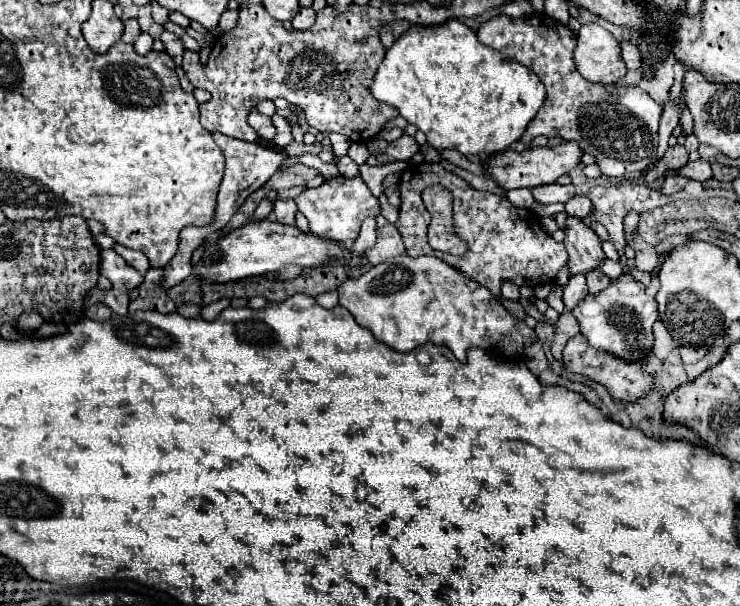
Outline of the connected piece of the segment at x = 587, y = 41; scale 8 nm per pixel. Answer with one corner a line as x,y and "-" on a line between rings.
586,24
580,28
574,62
586,80
616,84
620,78
624,78
626,64
620,54
620,44
602,26

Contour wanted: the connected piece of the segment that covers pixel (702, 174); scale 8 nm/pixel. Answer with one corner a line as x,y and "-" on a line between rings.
696,160
696,162
688,162
680,172
668,172
668,174
680,174
680,176
686,176
690,180
706,182
712,178
712,168
710,168
710,162

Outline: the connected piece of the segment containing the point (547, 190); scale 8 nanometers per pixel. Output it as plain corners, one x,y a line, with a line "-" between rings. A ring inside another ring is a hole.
544,184
536,186
532,190
532,196
540,204
552,204
552,202
568,202
574,196
574,186
560,186
560,184

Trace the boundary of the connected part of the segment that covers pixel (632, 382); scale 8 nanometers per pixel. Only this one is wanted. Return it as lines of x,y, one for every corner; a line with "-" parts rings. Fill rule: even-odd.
574,336
574,338
568,340
568,344
564,348
564,364
566,364
568,372
582,374
582,376
602,384
616,402
626,402
626,404
636,402
636,400
644,398
654,388
652,374
648,374
644,370
644,366
648,364
648,358
634,360
634,362
622,360
622,358
610,354
610,352
602,352
602,350
590,346
584,336

